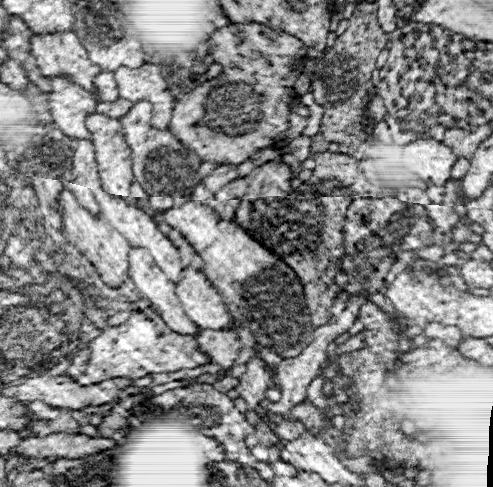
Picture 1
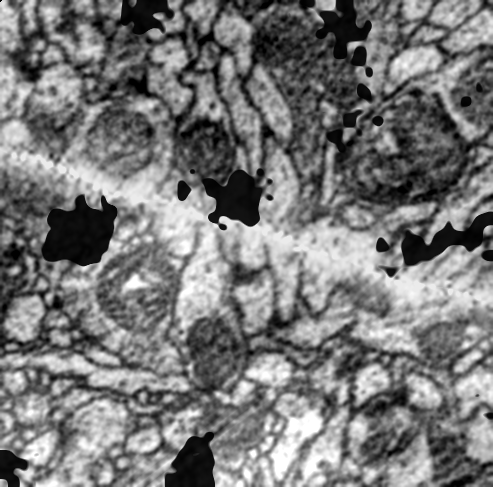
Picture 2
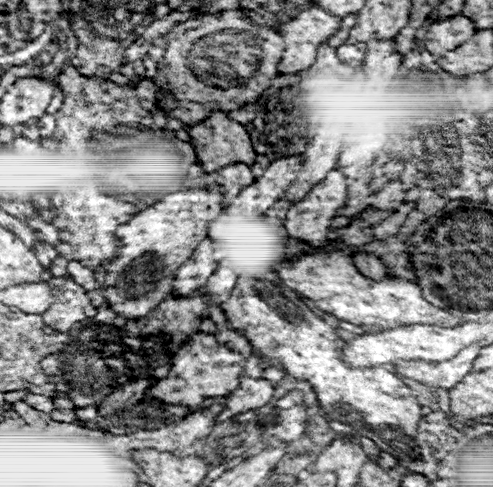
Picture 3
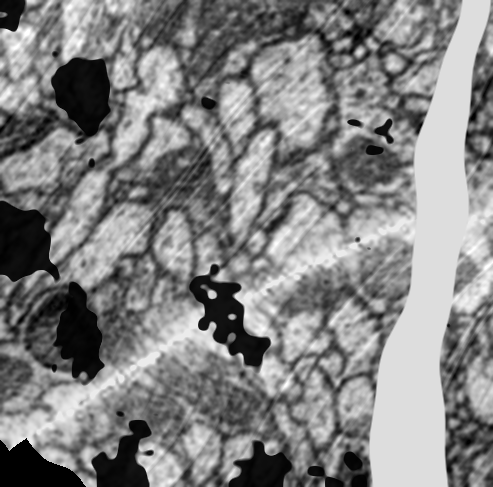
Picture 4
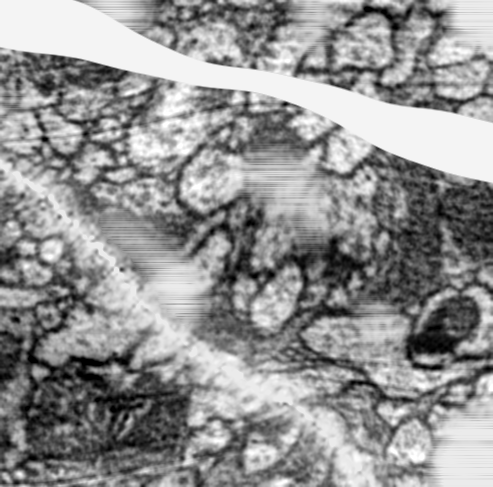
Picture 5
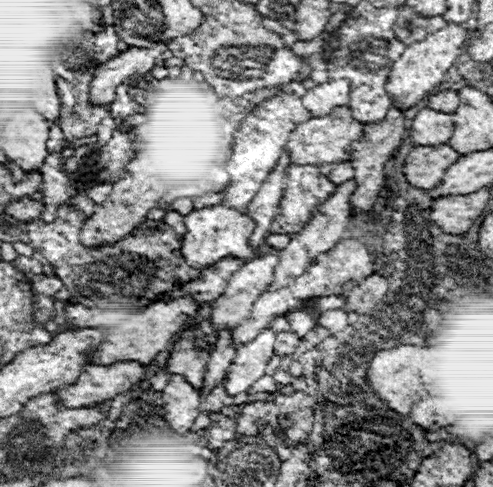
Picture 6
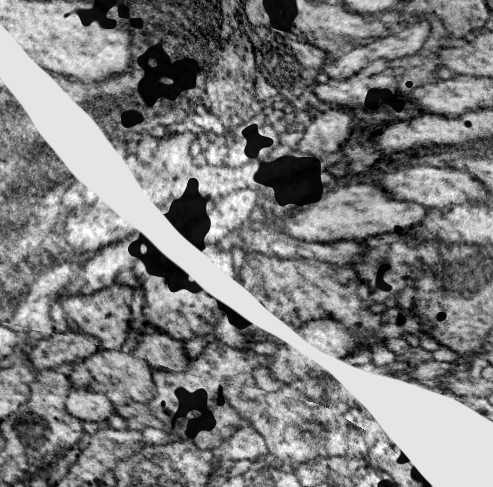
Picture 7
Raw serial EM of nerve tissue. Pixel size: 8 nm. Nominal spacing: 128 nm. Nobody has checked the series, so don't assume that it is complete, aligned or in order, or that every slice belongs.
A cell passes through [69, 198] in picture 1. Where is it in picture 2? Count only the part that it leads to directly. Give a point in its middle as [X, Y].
[279, 191]

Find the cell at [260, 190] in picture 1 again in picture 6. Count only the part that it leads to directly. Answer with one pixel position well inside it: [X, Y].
[219, 232]

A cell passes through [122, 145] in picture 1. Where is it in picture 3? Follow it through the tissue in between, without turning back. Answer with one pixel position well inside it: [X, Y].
[321, 156]

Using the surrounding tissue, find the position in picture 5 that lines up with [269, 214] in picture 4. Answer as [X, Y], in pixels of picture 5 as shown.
[214, 216]

